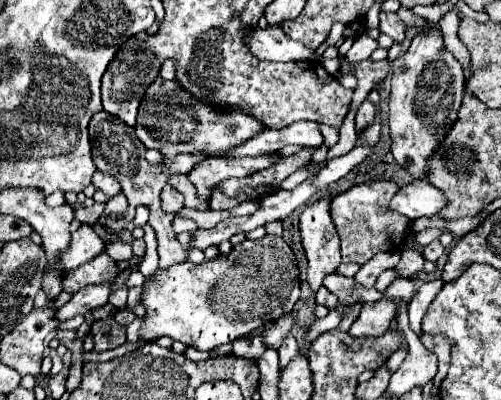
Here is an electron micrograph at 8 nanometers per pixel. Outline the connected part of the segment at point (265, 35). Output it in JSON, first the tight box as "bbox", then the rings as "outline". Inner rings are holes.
{"bbox":[247,29,313,61],"outline":[[[255,29],[247,33],[247,43],[257,59],[265,61],[309,61],[313,59],[313,49],[289,39],[281,29]]]}

